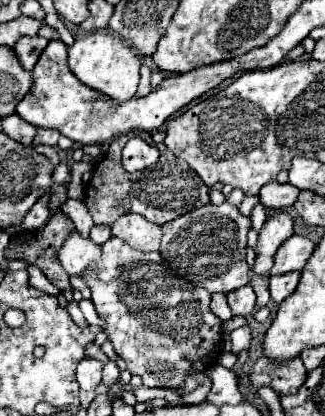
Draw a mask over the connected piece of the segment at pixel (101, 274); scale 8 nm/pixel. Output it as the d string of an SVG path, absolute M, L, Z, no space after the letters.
M111 236L101 246L101 260L85 268L83 282L91 290L91 302L105 322L107 340L127 362L131 374L139 374L145 386L183 388L185 378L215 366L223 346L221 320L211 312L211 294L189 284L165 264L159 252L129 248L125 240Z

